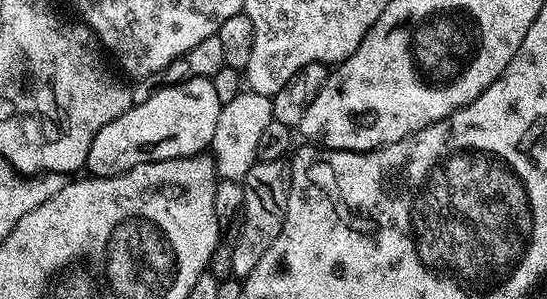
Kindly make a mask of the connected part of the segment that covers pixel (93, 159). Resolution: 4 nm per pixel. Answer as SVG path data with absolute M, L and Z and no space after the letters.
M193 76L182 84L163 88L149 102L132 104L121 118L113 118L113 122L97 130L97 138L89 146L86 171L91 176L120 176L130 168L149 162L206 153L211 147L213 130L217 130L220 107L210 78Z

